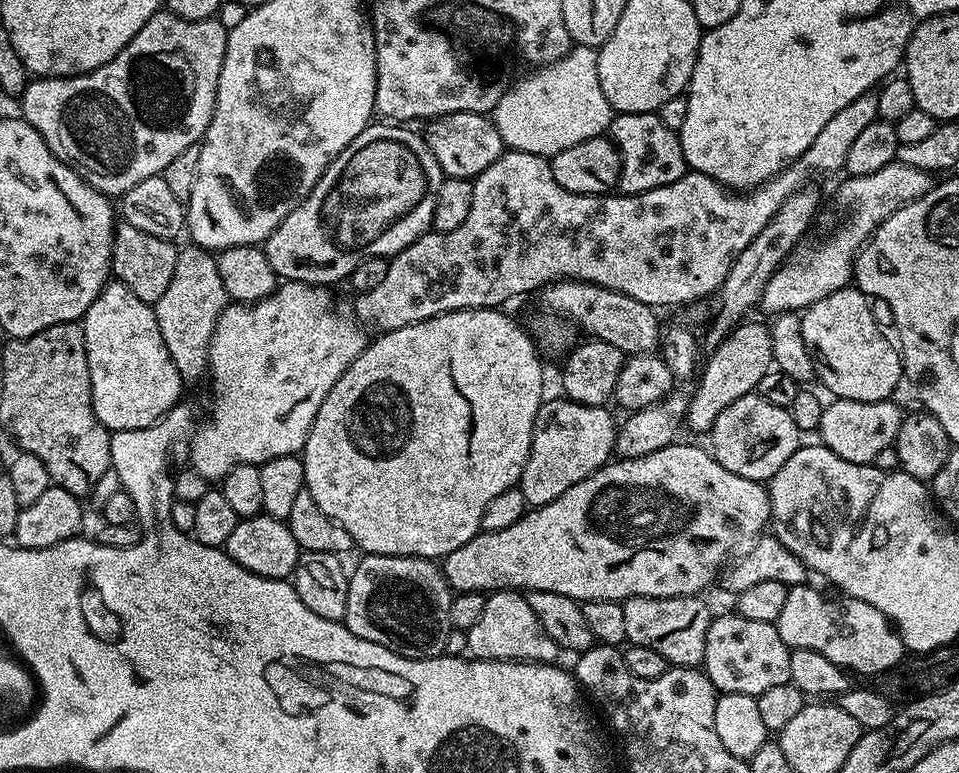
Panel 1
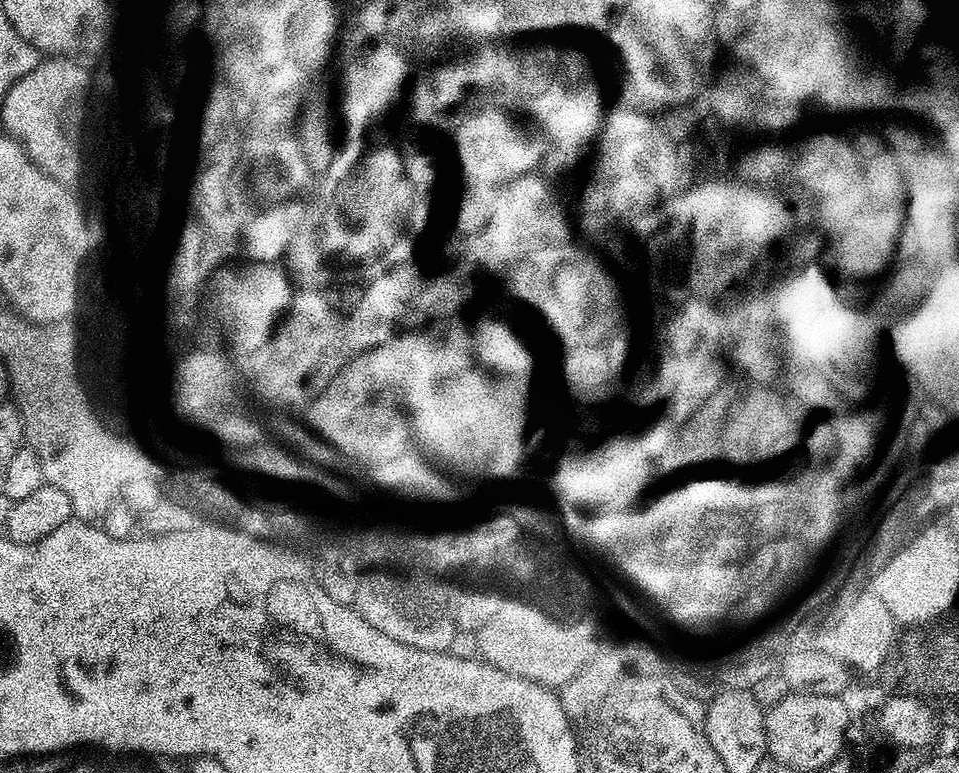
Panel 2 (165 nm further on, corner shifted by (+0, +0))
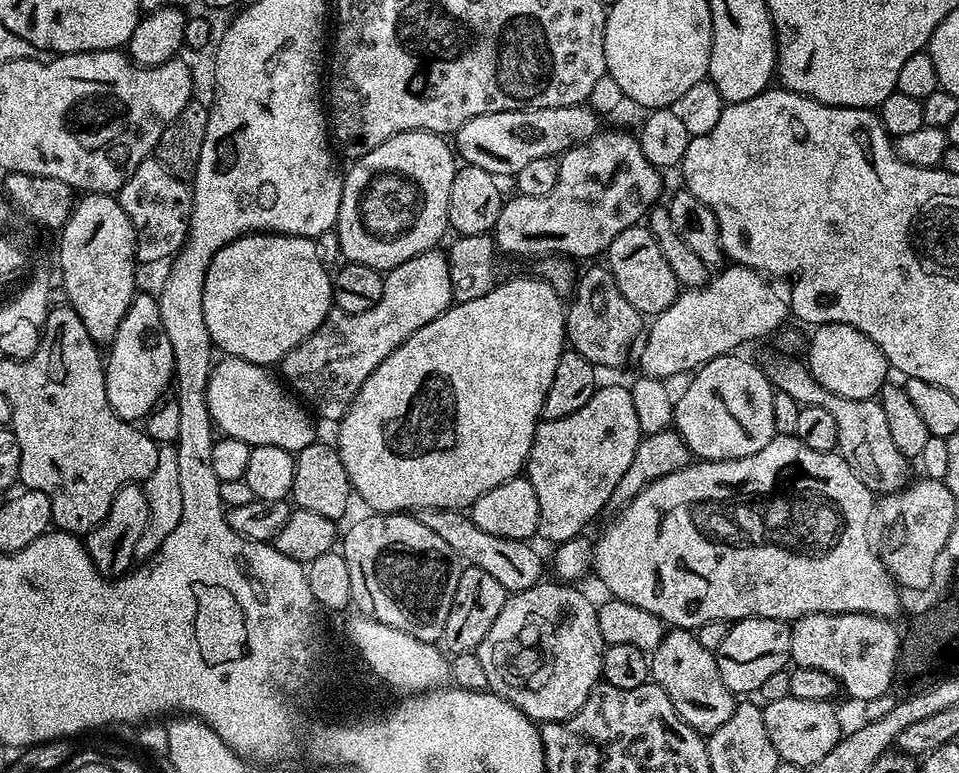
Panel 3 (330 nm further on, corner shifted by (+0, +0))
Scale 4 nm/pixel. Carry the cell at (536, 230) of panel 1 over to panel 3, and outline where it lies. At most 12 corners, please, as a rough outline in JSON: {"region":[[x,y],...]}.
{"region":[[447,255],[384,276],[362,314],[329,312],[278,365],[339,422],[362,382],[453,303]]}

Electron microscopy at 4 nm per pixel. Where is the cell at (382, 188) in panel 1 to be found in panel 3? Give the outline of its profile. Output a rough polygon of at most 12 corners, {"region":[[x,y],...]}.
{"region":[[397,132],[343,173],[334,237],[387,273],[448,227],[454,148]]}

